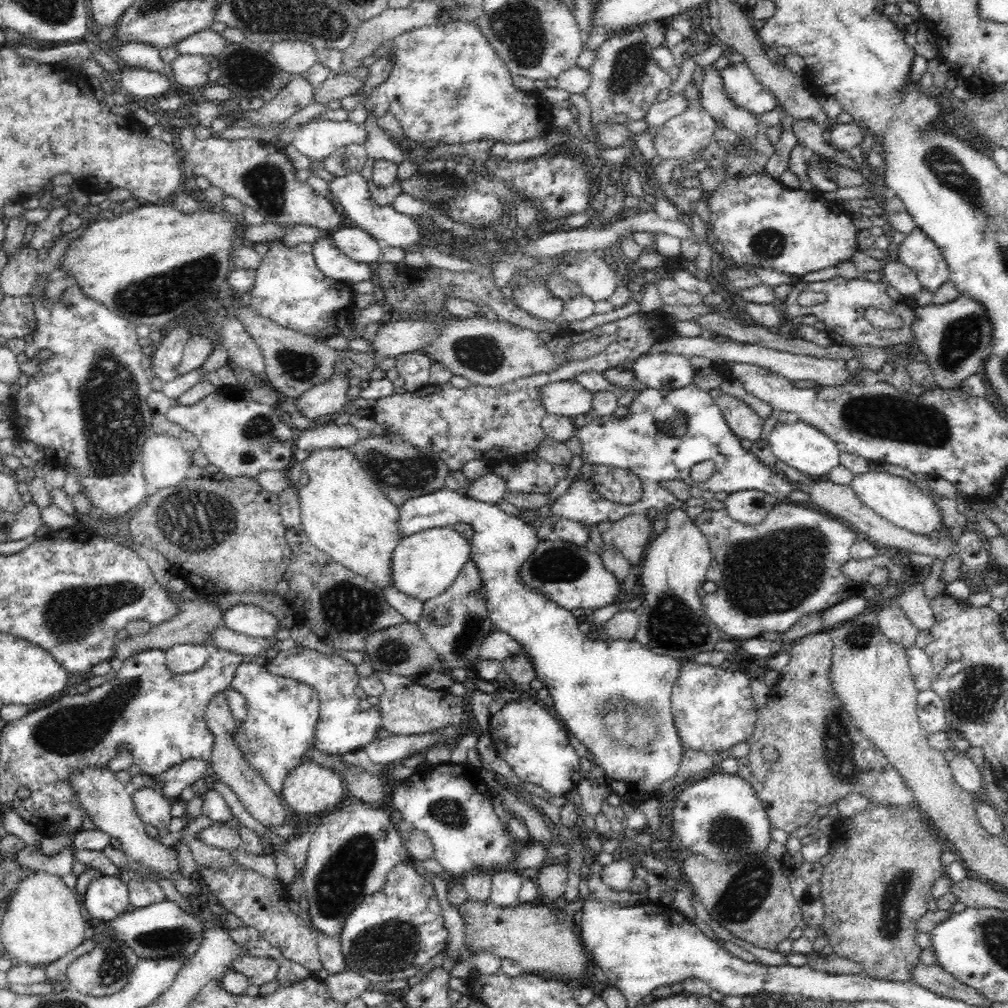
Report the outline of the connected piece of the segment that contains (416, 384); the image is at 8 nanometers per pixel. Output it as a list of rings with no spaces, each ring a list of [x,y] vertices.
[[[406,352],[396,359],[397,371],[406,381],[405,389],[408,392],[415,392],[418,388],[429,384],[430,366],[433,360],[424,352]]]

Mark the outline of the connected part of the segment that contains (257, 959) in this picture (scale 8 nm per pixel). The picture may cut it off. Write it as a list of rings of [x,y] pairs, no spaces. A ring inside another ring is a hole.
[[[238,955],[232,961],[232,967],[246,975],[250,984],[262,986],[267,982],[274,982],[278,969],[279,957],[266,958],[265,956]]]

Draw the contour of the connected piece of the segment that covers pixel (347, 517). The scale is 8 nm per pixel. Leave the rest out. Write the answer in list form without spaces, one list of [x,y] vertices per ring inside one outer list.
[[[350,448],[325,449],[311,452],[311,456],[287,470],[290,486],[298,489],[300,516],[308,539],[318,550],[326,553],[336,562],[343,564],[356,574],[367,577],[381,589],[394,585],[392,581],[392,552],[403,540],[399,528],[400,505],[392,503],[380,490],[378,484],[367,476],[360,461],[353,456]]]

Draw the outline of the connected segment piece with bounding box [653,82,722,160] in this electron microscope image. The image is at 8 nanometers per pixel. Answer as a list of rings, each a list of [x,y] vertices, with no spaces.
[[[692,82],[688,83],[683,90],[684,95],[688,97],[688,106],[682,114],[674,116],[666,121],[666,124],[658,127],[653,132],[654,147],[657,150],[657,155],[662,160],[675,160],[678,158],[685,158],[694,153],[700,154],[713,140],[714,130],[720,123],[716,123],[716,119],[701,106],[700,101],[697,100],[699,95],[699,85]]]

